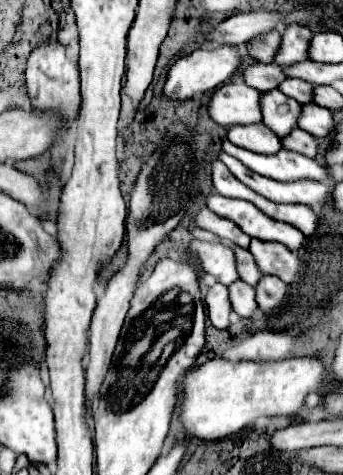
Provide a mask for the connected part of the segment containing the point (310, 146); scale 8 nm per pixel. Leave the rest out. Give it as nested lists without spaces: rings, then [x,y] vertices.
[[[299,127],[293,129],[285,139],[281,139],[281,143],[283,143],[283,149],[301,153],[305,157],[311,157],[313,159],[317,155],[315,137],[311,137],[311,133],[307,133],[307,131],[301,131]]]

